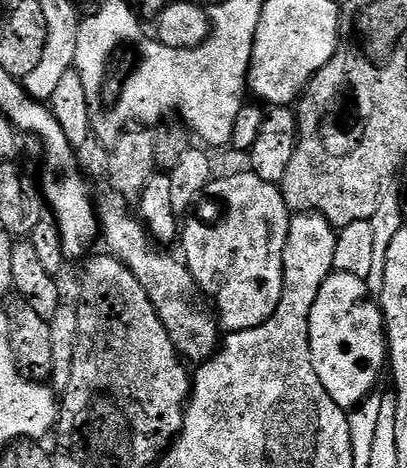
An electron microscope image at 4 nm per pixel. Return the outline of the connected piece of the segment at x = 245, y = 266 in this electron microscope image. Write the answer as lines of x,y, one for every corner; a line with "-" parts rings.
248,169
238,172
237,175
228,175
225,179
219,179
219,177
213,178
211,183
208,184
206,195
216,202
217,219
214,220
213,223
203,223
200,219
192,219
188,224
183,224
182,230
178,235
178,246
180,245
181,249
184,250
184,255
182,254
183,262
194,277
197,288
199,288
203,294
205,291
205,293
216,302
214,311
218,316
221,328
223,328
225,332
231,333
234,331
254,329
258,325
265,323
274,313
274,309
278,309
278,301
282,301
282,289
284,288
284,250
286,249
286,241
290,233
292,215
289,212
286,201
284,200
284,195
281,193
279,186
270,181
262,181
262,177
252,174
251,170

